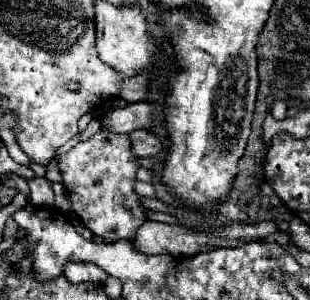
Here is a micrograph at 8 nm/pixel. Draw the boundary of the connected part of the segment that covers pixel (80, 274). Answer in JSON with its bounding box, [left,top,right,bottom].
[64,264,108,284]

